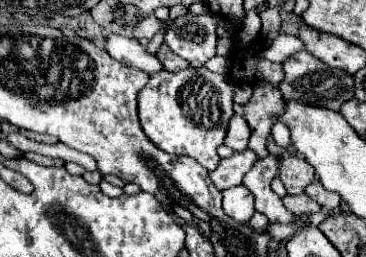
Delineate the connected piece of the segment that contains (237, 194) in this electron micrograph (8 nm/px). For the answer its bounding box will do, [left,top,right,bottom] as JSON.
[223,185,255,223]

